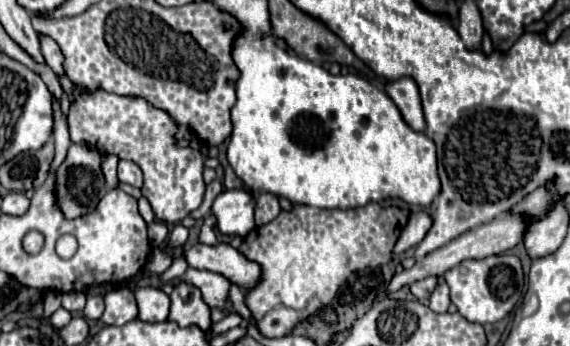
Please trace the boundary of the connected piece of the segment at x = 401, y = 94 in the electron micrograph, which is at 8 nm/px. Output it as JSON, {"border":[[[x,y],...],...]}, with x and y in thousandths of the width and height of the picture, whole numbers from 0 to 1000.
{"border":[[[707,220],[696,231],[682,231],[682,237],[675,237],[675,266],[693,295],[707,347],[725,376],[746,376],[746,341],[742,341],[735,254],[732,254],[725,225]]]}

